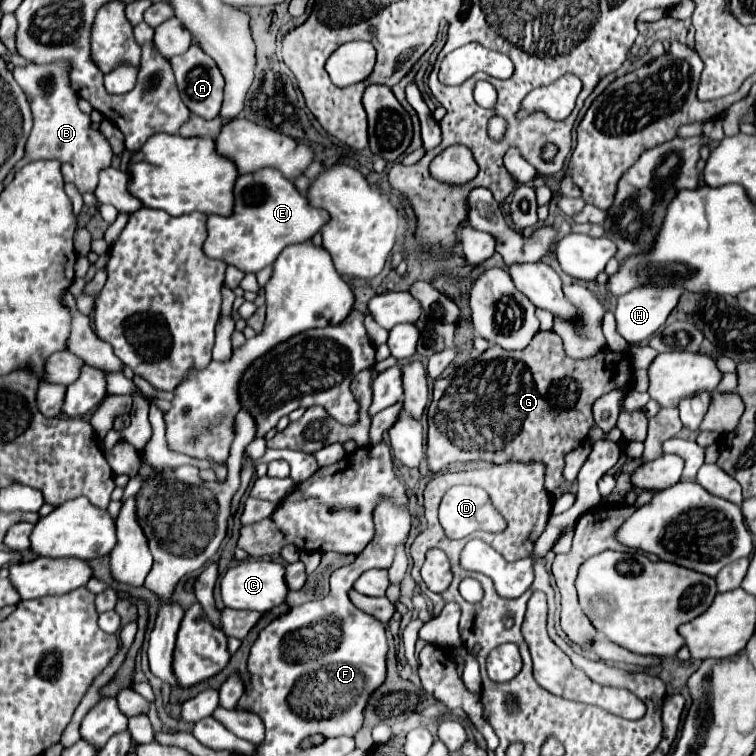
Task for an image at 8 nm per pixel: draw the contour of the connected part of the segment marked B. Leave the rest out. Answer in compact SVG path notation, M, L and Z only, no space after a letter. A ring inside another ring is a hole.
M28 62L26 66L14 68L14 78L26 92L34 116L34 126L26 142L26 154L22 158L22 164L36 160L70 162L76 172L76 188L80 192L94 192L100 172L106 170L112 162L112 148L98 130L90 128L90 116L78 108L78 94L70 84L70 62Z

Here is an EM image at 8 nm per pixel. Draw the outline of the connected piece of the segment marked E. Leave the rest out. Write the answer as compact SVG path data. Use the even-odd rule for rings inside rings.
M262 168L258 172L240 176L234 186L234 214L232 216L208 216L206 256L224 260L240 268L242 272L258 272L264 266L274 264L278 252L290 244L312 240L316 232L330 220L330 214L322 208L310 206L292 180L286 180L276 168Z

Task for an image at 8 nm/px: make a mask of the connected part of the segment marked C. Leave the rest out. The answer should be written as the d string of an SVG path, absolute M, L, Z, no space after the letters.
M246 560L236 566L232 566L222 582L220 582L220 596L222 602L228 608L236 610L256 610L256 612L268 612L274 606L282 604L286 600L288 588L284 582L284 566L278 562L268 562L268 560Z

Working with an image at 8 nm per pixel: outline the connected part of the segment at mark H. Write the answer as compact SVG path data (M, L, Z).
M640 286L620 296L616 312L614 312L616 322L618 322L618 332L626 338L628 344L644 342L666 322L670 312L676 308L682 292L684 292L682 286Z

